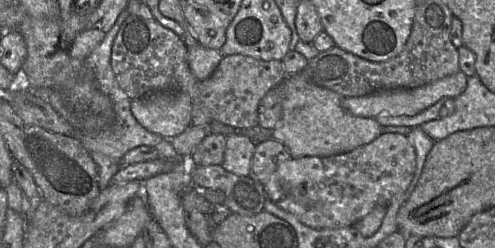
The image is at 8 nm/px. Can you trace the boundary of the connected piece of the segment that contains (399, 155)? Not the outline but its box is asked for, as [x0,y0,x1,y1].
[261,133,416,229]

